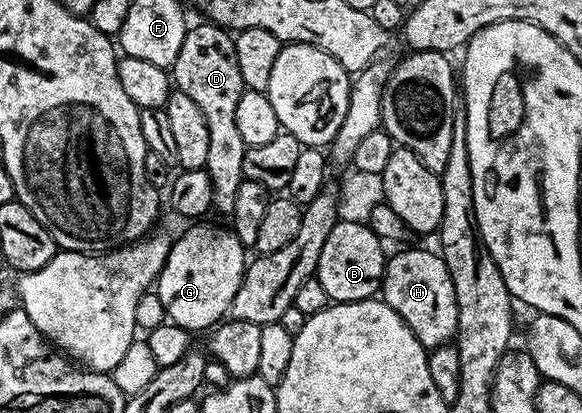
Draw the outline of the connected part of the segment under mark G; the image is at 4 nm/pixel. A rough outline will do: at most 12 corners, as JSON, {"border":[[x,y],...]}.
{"border":[[201,223],[155,281],[190,334],[226,319],[247,267],[233,231]]}

